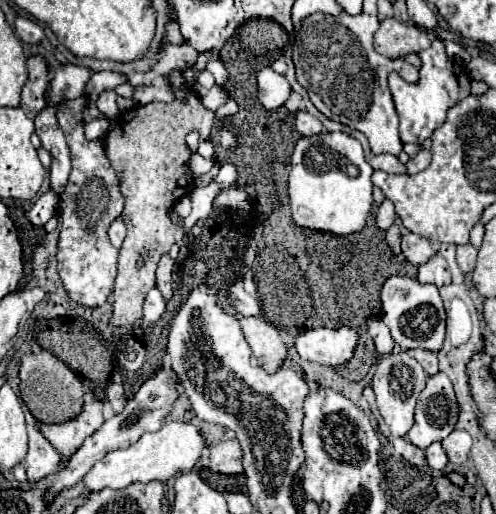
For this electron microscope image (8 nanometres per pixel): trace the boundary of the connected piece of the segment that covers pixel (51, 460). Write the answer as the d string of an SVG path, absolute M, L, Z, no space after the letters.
M29 424L27 432L29 432L29 452L21 464L25 466L29 480L37 482L45 476L51 476L51 472L55 472L55 468L59 468L59 454L43 438L43 434L37 430L37 426Z

